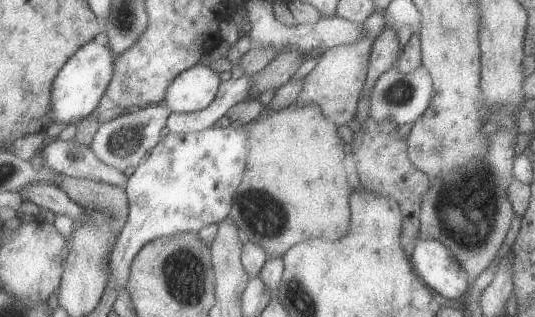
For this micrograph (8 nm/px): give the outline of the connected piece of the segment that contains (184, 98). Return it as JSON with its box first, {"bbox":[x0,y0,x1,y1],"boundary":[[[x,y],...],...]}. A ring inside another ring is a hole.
{"bbox":[165,65,223,113],"boundary":[[[195,65],[175,79],[165,102],[175,113],[202,111],[216,102],[223,84],[221,73],[215,67]]]}

